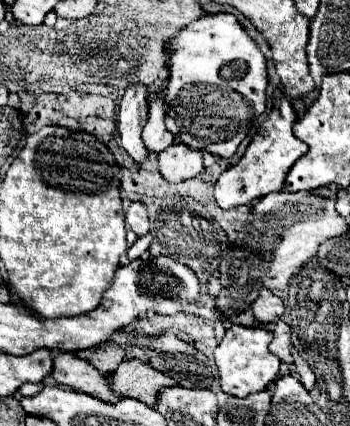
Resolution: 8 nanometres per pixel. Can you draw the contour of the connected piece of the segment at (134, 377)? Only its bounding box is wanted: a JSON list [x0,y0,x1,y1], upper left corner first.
[112,359,174,407]

